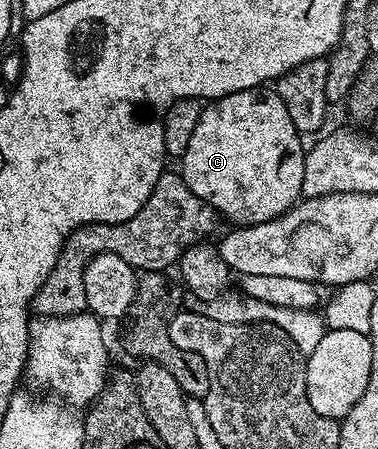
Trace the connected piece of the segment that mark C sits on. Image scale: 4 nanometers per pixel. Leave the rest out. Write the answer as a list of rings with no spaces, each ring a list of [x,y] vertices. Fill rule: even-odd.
[[[277,88],[236,91],[232,95],[215,97],[209,104],[203,108],[200,123],[196,123],[196,131],[192,131],[192,139],[188,142],[188,151],[184,151],[180,159],[180,176],[184,183],[197,197],[210,204],[219,218],[226,220],[227,217],[238,227],[259,225],[287,213],[302,197],[306,149]]]

